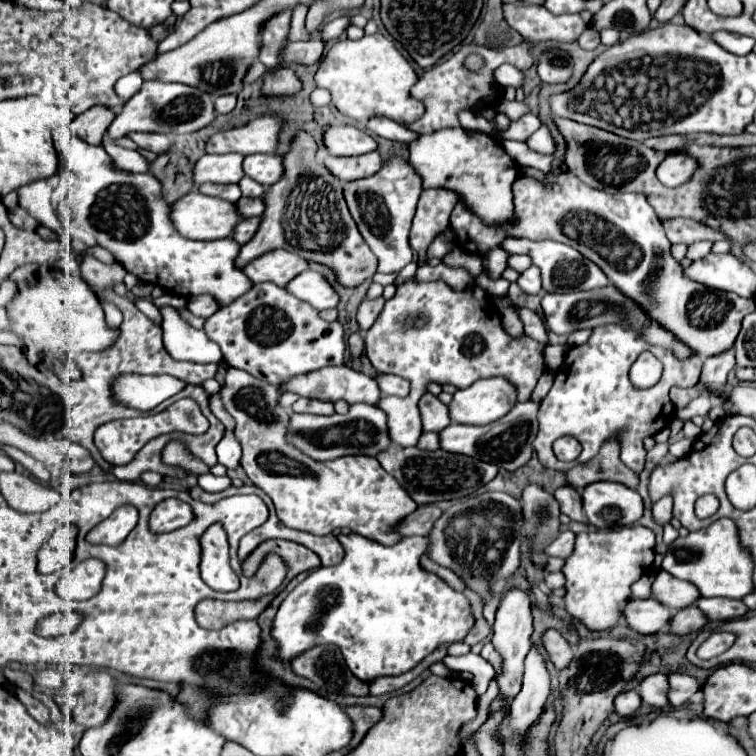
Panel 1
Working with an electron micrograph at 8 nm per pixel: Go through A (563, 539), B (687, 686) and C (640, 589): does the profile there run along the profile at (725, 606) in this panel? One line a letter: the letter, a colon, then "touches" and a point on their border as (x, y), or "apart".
A: apart
B: apart
C: apart

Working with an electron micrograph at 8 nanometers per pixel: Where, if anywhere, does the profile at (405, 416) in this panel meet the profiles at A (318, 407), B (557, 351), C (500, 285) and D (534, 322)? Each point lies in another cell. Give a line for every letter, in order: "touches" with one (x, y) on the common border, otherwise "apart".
A: apart
B: touches (543, 358)
C: touches (485, 291)
D: touches (534, 339)

